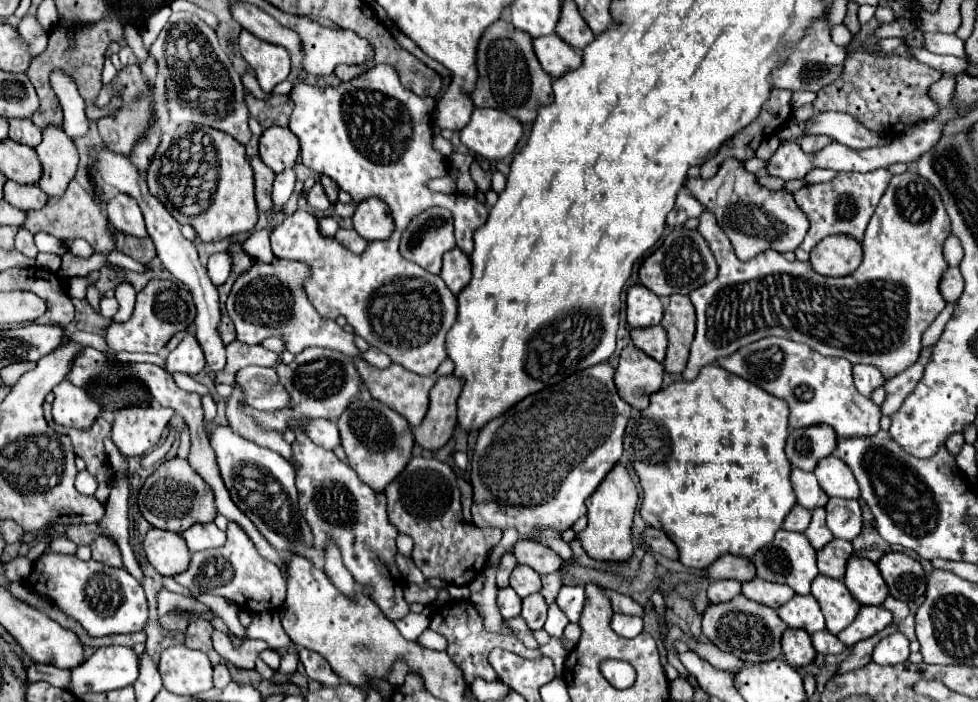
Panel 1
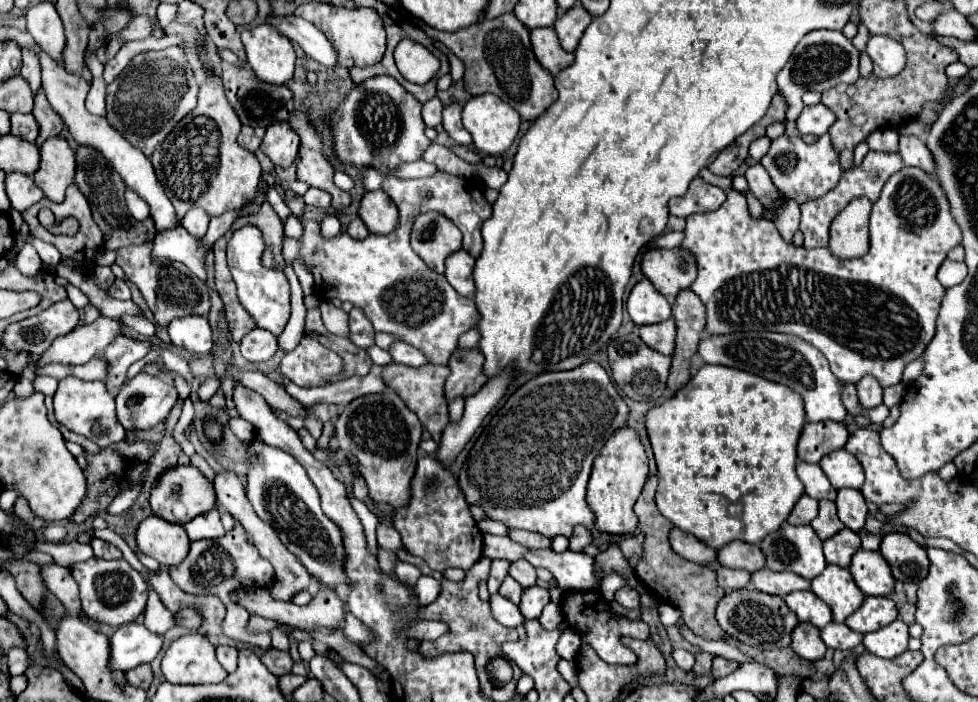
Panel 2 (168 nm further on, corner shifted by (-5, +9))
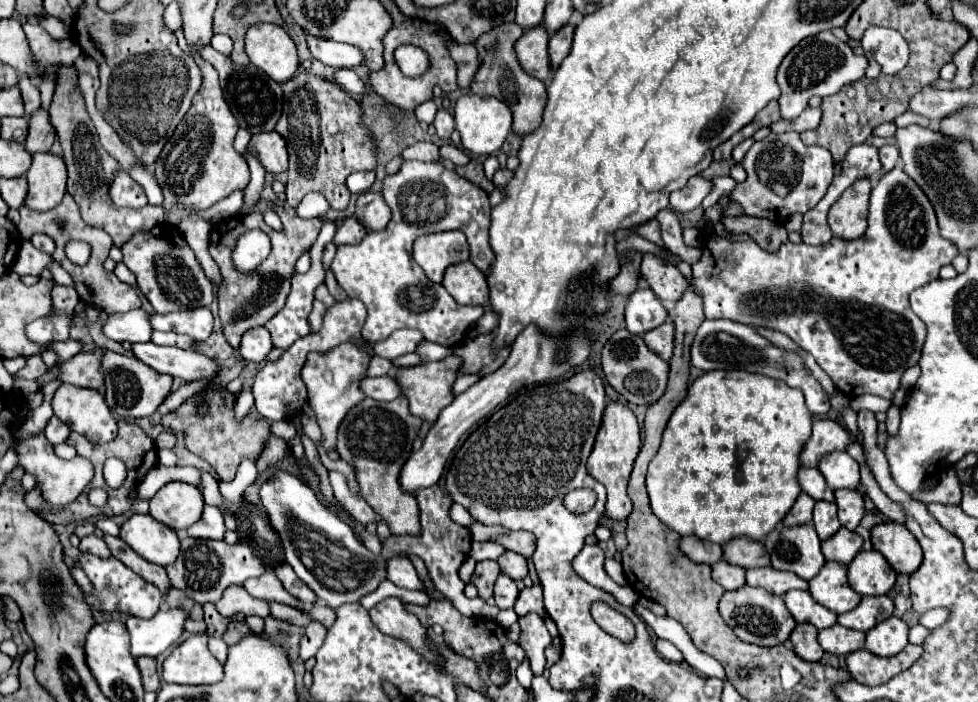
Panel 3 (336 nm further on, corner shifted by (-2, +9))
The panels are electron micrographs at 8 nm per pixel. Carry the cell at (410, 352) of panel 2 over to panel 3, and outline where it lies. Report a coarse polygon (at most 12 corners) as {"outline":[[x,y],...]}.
{"outline":[[428,342],[418,348],[424,362],[446,358],[452,348]]}

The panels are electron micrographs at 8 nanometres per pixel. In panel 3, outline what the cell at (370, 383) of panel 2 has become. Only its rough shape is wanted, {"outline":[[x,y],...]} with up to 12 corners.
{"outline":[[392,374],[362,380],[368,398],[390,402],[402,388]]}

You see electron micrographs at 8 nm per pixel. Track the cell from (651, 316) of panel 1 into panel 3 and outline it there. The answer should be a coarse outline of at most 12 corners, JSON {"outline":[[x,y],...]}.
{"outline":[[646,286],[628,298],[626,328],[638,336],[668,318]]}

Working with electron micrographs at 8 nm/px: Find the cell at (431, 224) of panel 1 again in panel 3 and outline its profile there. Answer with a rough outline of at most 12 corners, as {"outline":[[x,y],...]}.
{"outline":[[438,232],[414,242],[414,260],[440,284],[448,266],[466,262],[462,232]]}

